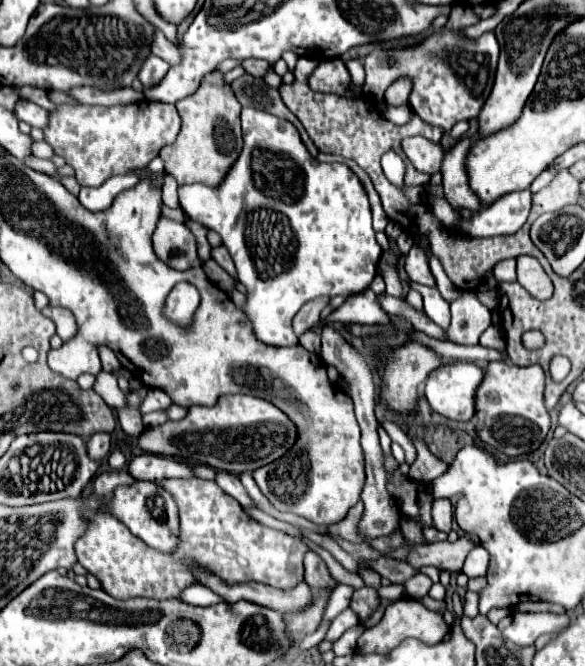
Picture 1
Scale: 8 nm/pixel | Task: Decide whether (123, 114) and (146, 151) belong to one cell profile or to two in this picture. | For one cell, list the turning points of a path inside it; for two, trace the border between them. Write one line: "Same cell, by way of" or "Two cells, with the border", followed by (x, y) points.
Same cell, by way of (131, 134)

